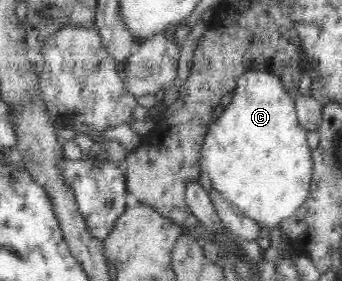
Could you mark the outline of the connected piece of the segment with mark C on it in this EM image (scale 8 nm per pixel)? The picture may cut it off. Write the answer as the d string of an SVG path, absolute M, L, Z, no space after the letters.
M248 69L236 83L231 102L208 127L200 151L200 167L212 181L212 187L223 194L245 217L261 226L279 225L294 215L307 199L315 165L307 134L296 116L294 99L285 91L279 76L271 72Z

